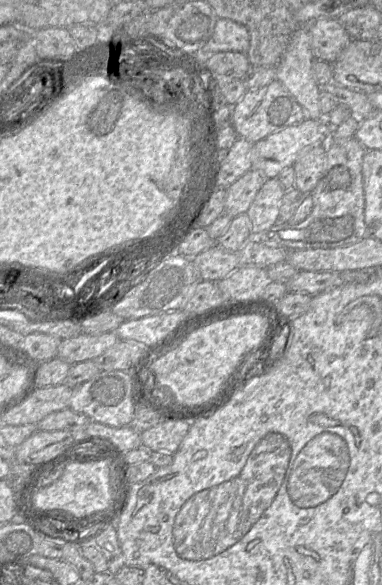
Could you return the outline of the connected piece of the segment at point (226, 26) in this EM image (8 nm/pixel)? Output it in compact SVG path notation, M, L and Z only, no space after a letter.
M218 18L213 34L202 47L203 54L234 51L247 54L250 46L248 29L230 19Z

